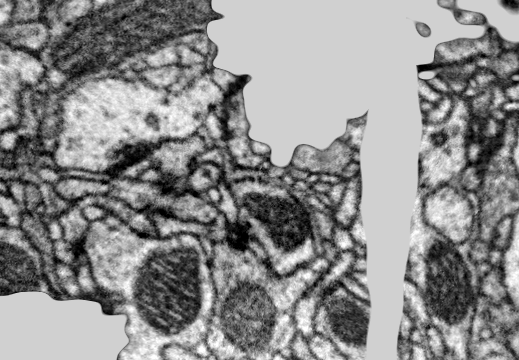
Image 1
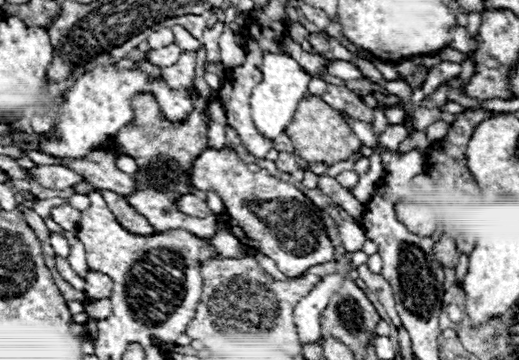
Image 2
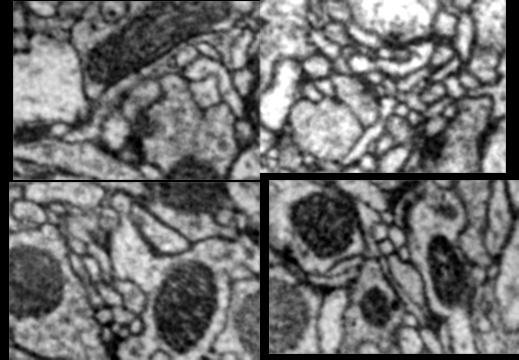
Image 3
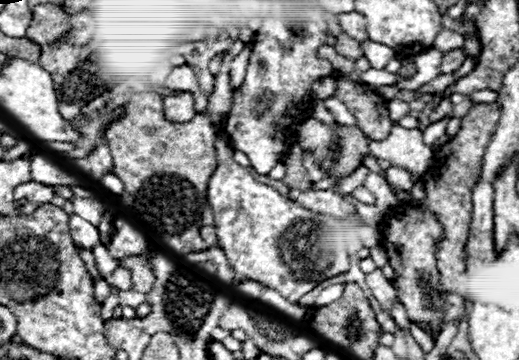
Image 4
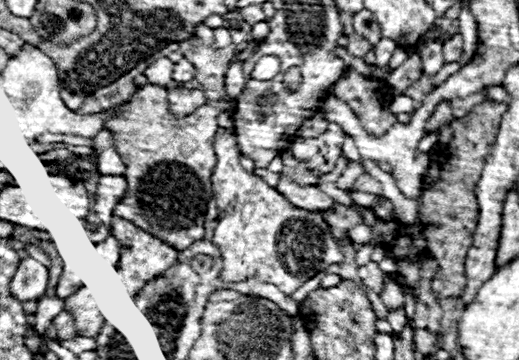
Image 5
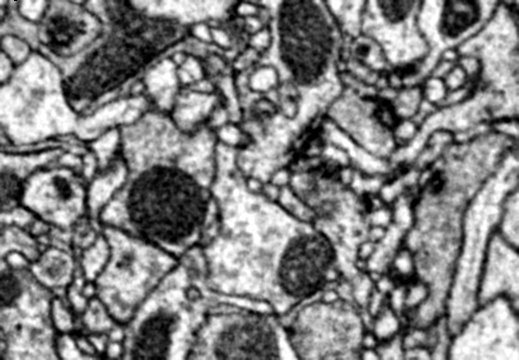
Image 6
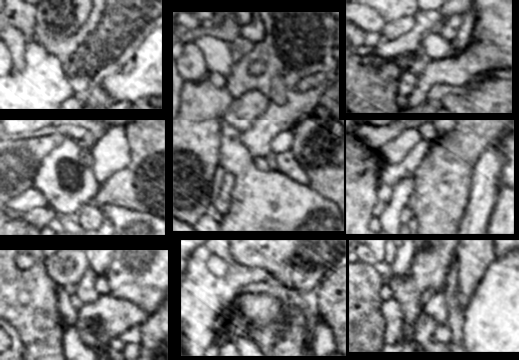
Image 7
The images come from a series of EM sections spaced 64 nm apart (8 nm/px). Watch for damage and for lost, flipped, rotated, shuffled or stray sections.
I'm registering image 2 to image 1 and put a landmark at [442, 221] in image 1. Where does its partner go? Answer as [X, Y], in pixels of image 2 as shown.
[409, 221]

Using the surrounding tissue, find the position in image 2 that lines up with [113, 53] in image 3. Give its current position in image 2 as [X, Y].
[83, 38]

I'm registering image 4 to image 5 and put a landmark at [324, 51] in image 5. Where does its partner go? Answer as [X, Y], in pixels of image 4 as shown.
[316, 51]

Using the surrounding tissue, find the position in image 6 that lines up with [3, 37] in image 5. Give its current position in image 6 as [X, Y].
[11, 41]

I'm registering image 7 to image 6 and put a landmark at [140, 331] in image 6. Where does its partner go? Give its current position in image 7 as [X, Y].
[154, 326]

